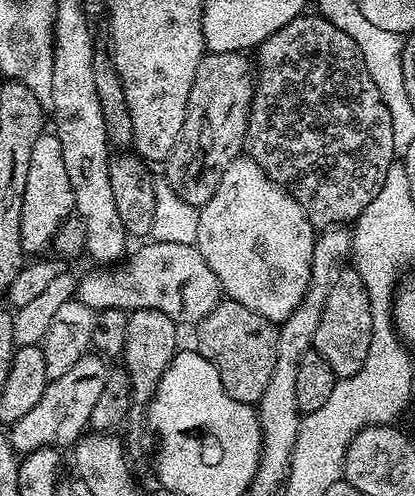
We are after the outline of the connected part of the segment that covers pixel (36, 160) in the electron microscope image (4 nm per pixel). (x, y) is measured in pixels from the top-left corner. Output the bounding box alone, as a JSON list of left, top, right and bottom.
[21,131,75,255]

